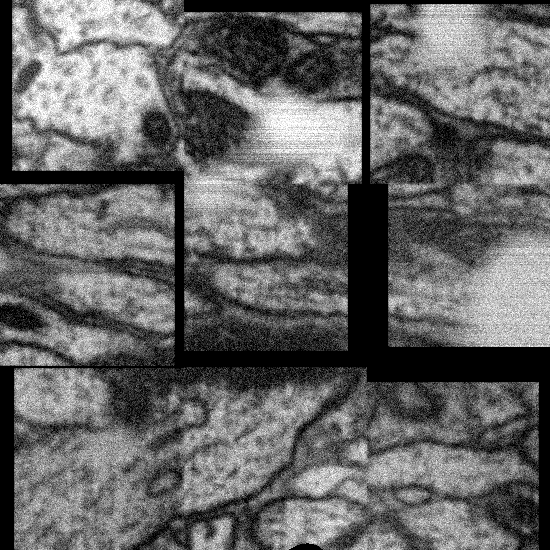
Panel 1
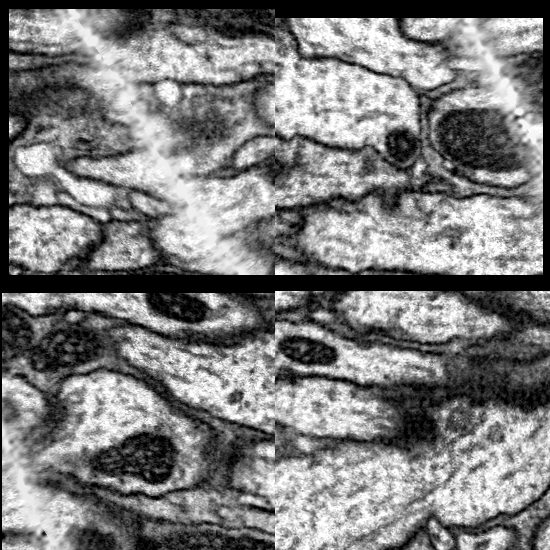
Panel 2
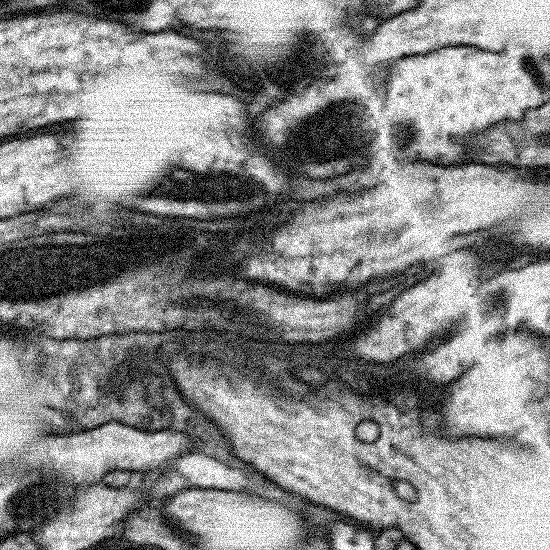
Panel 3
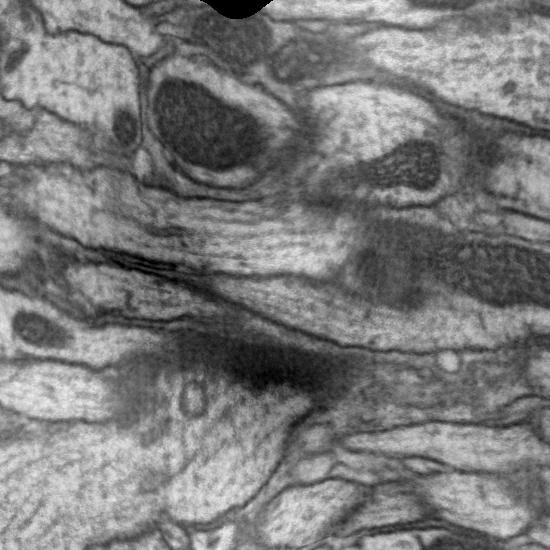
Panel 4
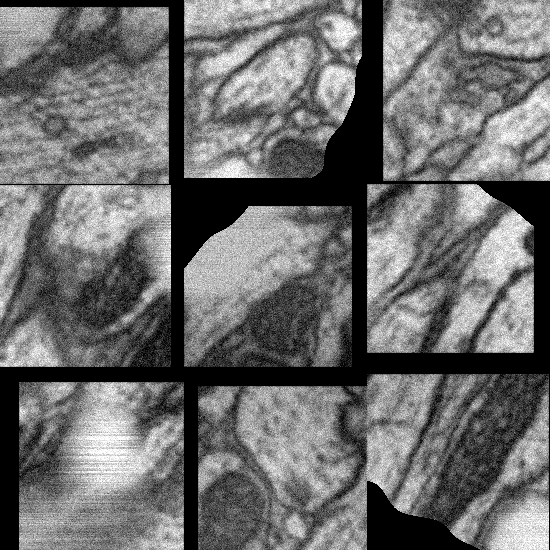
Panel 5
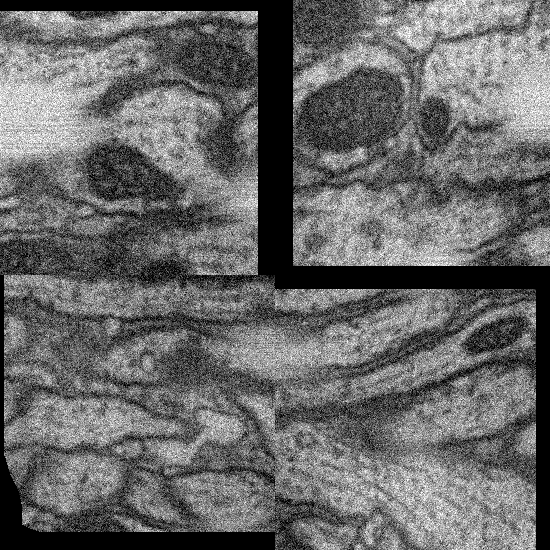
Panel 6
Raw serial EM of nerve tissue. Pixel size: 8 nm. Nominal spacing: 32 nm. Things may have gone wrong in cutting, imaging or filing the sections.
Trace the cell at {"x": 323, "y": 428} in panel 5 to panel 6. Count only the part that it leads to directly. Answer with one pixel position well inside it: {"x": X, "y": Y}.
{"x": 481, "y": 81}

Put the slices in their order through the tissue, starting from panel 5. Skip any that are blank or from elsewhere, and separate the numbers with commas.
5, 3, 1, 4, 2, 6

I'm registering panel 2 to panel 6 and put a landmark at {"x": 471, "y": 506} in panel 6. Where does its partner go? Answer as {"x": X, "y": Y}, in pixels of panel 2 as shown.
{"x": 328, "y": 495}

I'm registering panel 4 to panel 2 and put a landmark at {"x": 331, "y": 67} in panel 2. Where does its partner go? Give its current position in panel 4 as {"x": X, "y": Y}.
{"x": 71, "y": 39}

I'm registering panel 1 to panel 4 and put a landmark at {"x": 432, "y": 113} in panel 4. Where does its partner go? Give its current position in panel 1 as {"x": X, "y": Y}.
{"x": 427, "y": 123}

